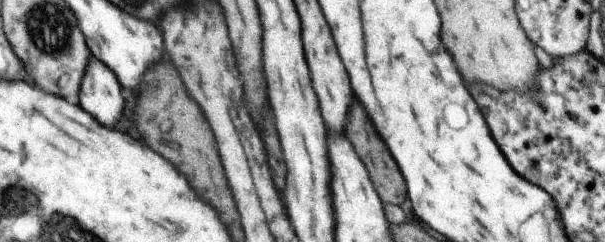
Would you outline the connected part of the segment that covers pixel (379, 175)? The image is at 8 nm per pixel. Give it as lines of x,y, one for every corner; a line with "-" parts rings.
353,102
353,114
349,114
349,126
345,126
345,136
349,138
349,142
353,142
353,146
357,146
357,154
361,154
361,162
369,170
368,176
376,193
381,197
381,202
400,205
405,200
405,182
397,170
397,164
393,162
391,154
387,152
385,144
373,130
369,116
365,114
365,110
361,110
359,102

